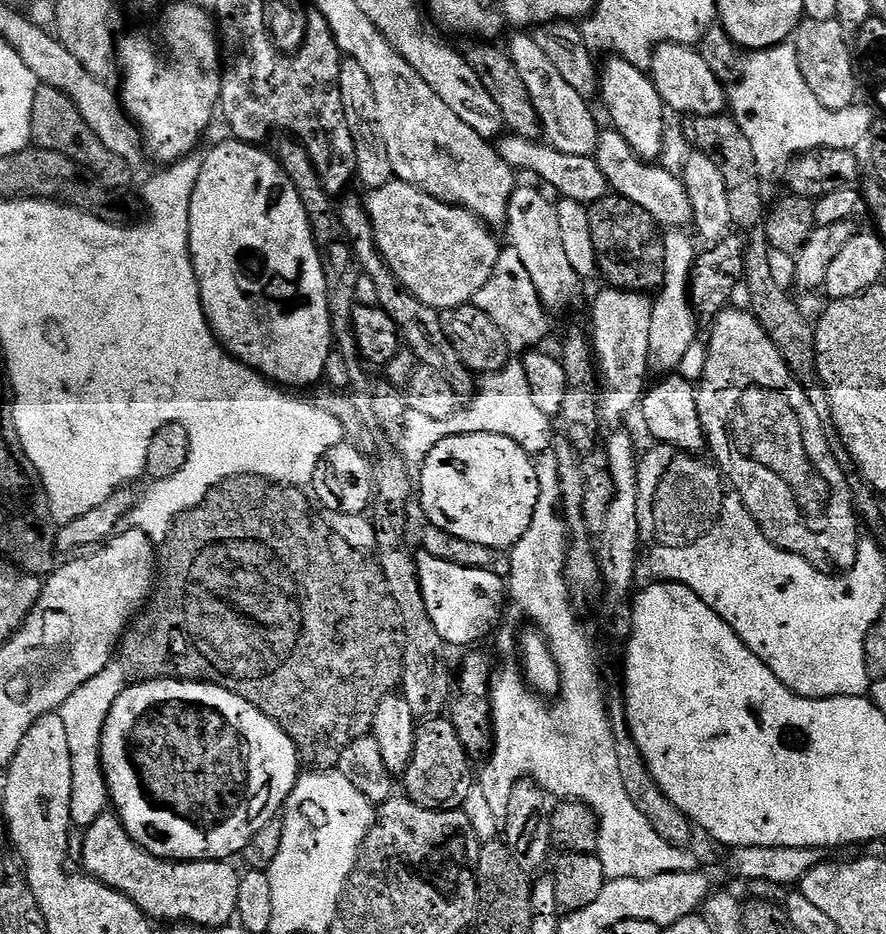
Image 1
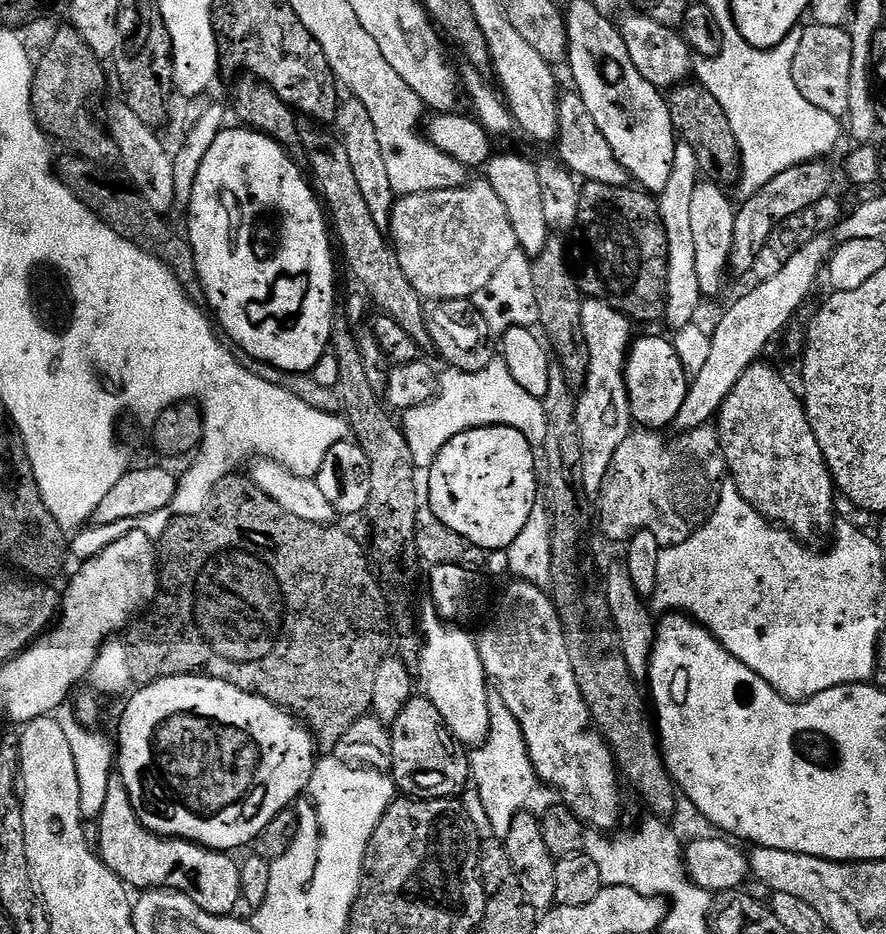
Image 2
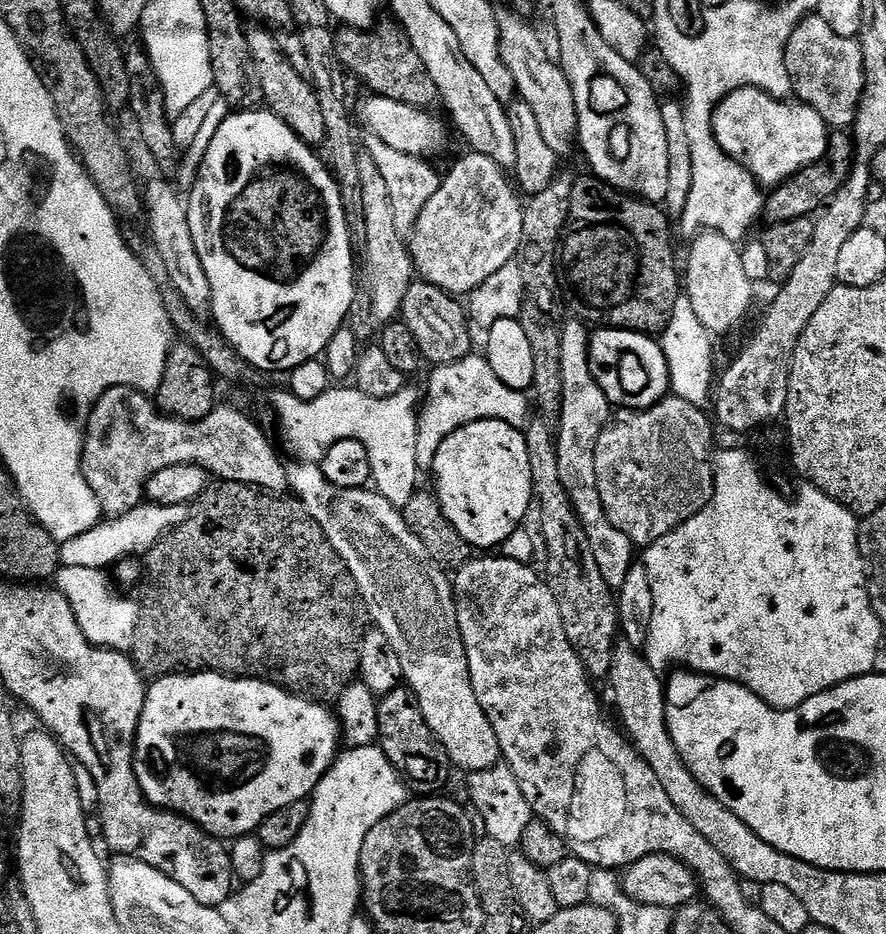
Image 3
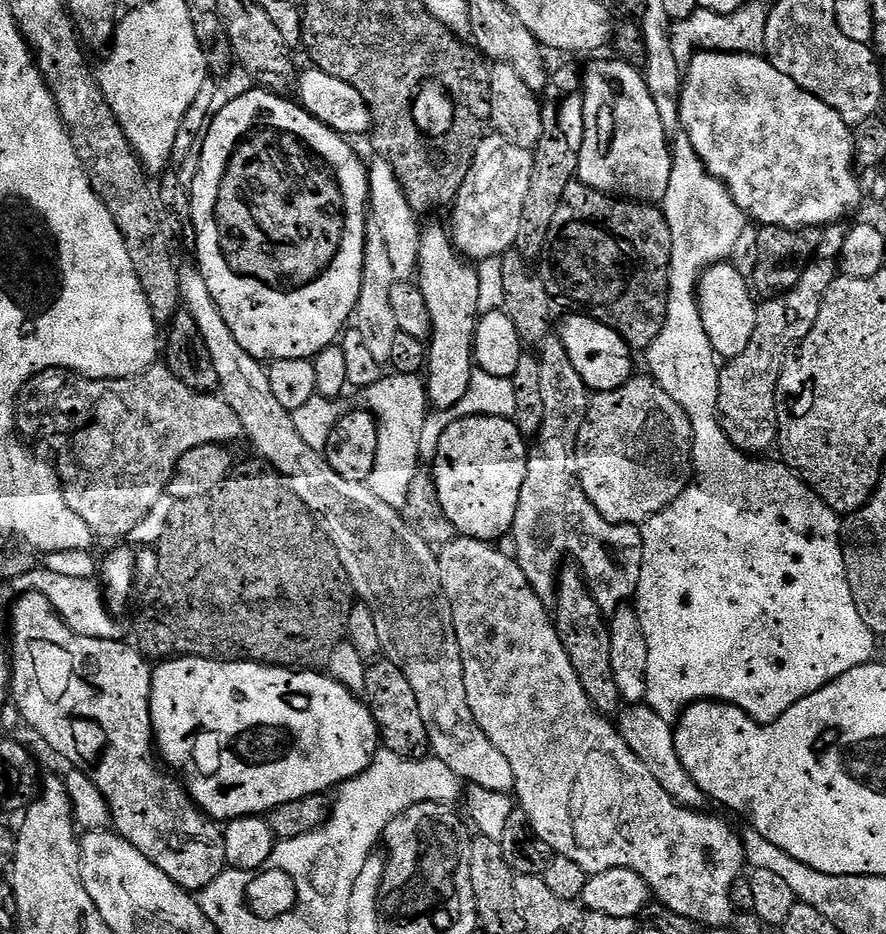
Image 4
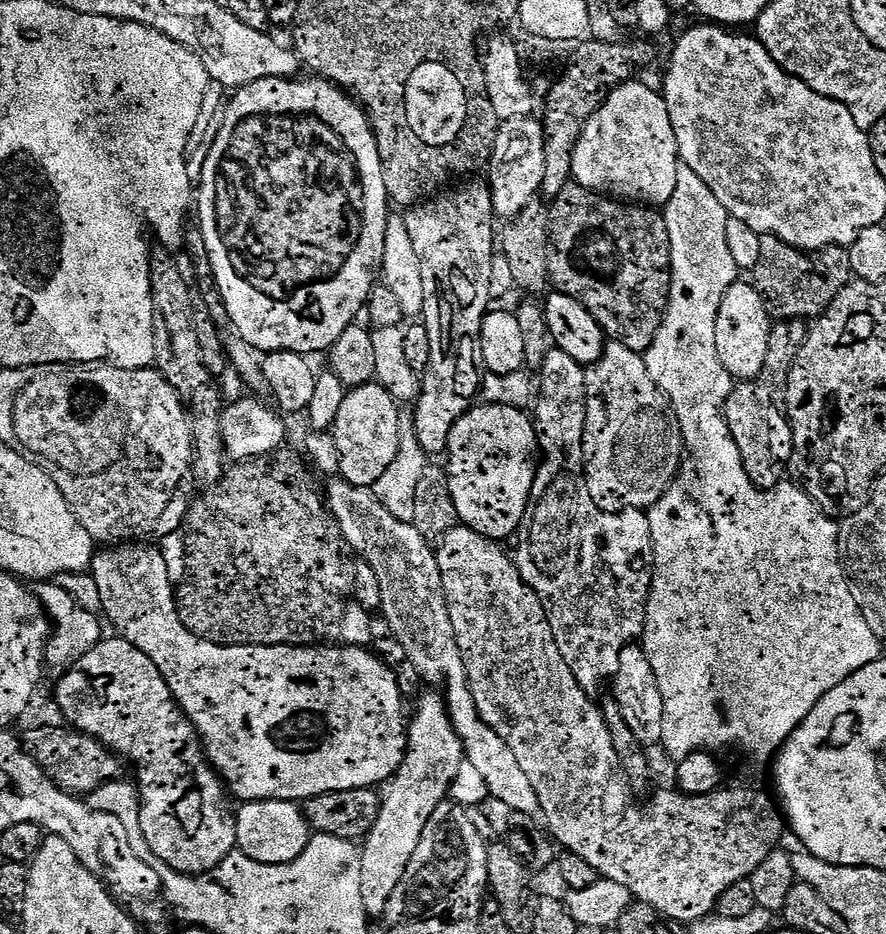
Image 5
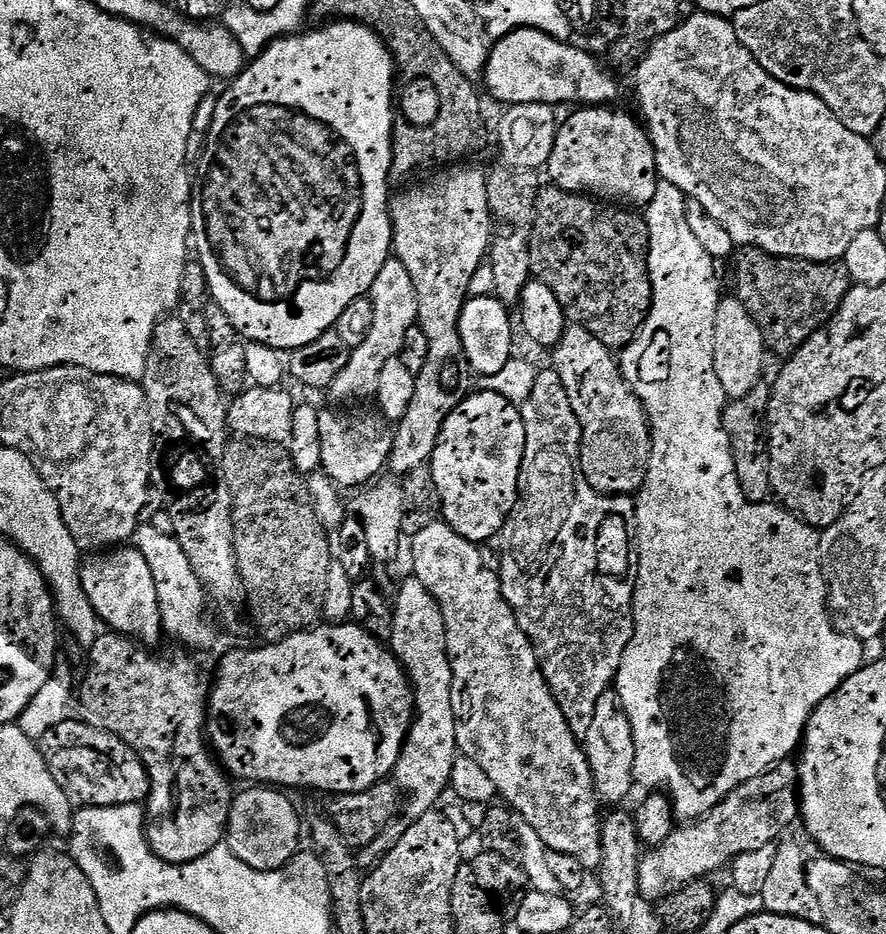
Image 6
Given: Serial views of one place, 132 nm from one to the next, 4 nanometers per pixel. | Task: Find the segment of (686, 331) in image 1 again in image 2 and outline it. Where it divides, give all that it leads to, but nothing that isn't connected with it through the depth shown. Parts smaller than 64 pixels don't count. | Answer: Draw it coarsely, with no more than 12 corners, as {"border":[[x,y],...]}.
{"border":[[679,141],[658,194],[667,238],[667,308],[689,327],[703,303],[690,203],[697,156]]}

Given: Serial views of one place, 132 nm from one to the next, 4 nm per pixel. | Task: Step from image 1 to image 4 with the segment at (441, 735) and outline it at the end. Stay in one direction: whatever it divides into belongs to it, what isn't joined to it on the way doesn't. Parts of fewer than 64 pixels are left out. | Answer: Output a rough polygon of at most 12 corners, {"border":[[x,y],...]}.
{"border":[[387,658],[369,663],[366,703],[383,747],[429,755],[418,694]]}

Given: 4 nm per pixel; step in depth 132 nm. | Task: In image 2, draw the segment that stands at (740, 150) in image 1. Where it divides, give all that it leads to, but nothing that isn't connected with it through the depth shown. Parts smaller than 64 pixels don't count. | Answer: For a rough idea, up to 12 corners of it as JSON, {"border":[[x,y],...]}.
{"border":[[699,82],[667,93],[676,135],[709,181],[739,181],[722,106]]}

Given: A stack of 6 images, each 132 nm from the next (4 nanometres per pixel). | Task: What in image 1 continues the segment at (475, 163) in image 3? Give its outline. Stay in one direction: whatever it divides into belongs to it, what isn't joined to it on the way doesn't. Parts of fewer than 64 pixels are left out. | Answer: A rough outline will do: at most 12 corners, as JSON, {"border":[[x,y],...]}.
{"border":[[395,178],[366,207],[376,248],[437,310],[475,301],[502,251],[468,209]]}

